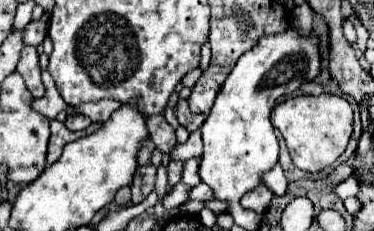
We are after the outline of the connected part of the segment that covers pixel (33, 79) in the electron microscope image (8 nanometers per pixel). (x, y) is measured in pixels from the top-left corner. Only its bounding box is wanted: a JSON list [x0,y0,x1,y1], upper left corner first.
[16,46,46,98]

